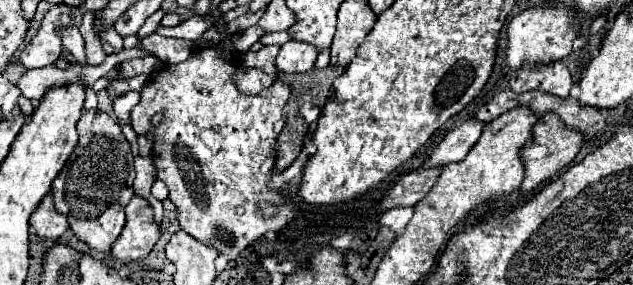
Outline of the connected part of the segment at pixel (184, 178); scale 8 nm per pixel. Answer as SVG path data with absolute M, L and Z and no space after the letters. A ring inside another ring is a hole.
M194 45L192 49L194 51L184 63L162 65L150 75L150 85L142 89L140 103L130 111L130 125L138 135L148 135L150 131L154 135L152 159L158 179L162 179L168 189L180 189L170 193L170 201L178 209L180 227L200 243L216 247L218 253L228 259L236 259L256 239L270 231L278 233L296 217L294 207L286 203L282 193L278 189L268 189L274 171L274 123L282 117L282 109L290 97L290 85L276 79L266 91L246 95L238 91L232 81L238 57L224 59L208 45ZM156 113L162 113L164 117L158 125L152 125L152 117Z

